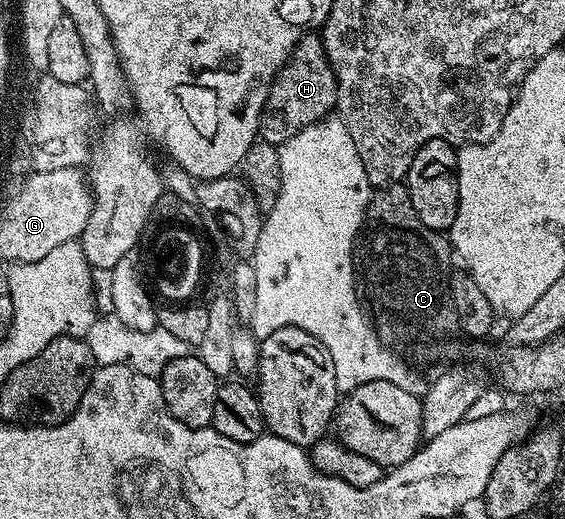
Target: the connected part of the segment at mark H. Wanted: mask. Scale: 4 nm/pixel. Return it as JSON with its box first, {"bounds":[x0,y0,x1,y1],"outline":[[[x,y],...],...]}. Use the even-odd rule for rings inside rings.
{"bounds":[258,31,338,147],"outline":[[[315,31],[309,32],[297,43],[287,64],[279,70],[271,84],[259,120],[258,140],[276,147],[284,145],[289,139],[293,139],[293,135],[297,135],[297,131],[305,131],[305,127],[332,116],[338,104],[337,79],[325,55],[322,36]]]}

